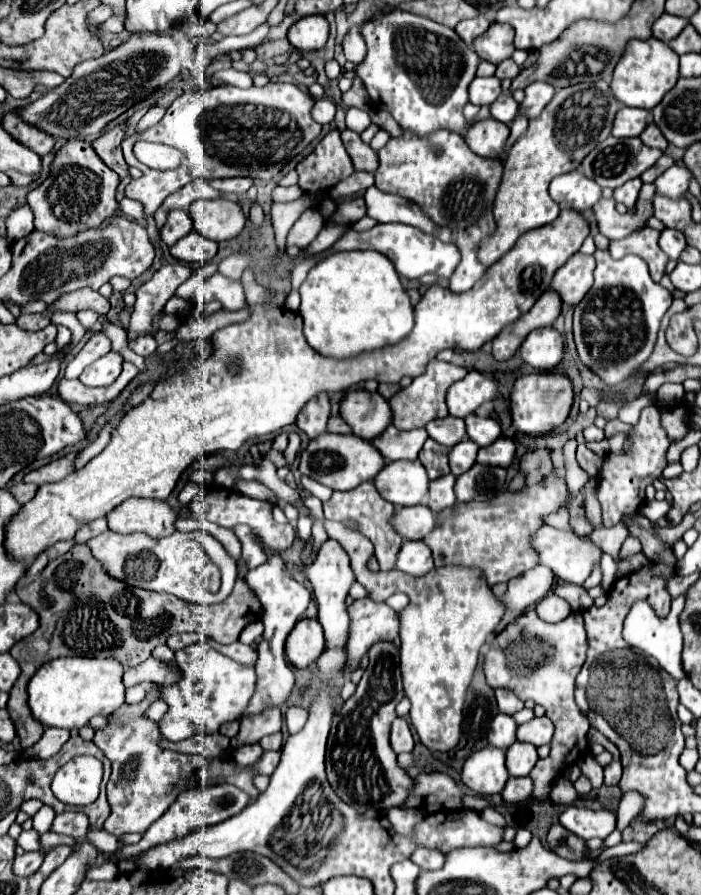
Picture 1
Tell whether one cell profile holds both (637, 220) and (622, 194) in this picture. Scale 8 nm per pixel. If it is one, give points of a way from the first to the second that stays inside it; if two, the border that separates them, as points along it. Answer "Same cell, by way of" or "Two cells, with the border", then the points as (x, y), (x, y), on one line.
Two cells, with the border (635, 207), (638, 200), (640, 189), (643, 187), (643, 184)

